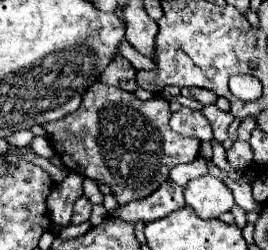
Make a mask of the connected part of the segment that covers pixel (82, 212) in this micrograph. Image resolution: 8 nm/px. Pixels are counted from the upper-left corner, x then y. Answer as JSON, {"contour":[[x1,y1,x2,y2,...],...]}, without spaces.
{"contour":[[82,196,80,200,76,200,76,204,74,204,72,224,82,224,82,222,86,222,86,220,90,218,90,210,92,210,92,204,90,204,88,198]]}

